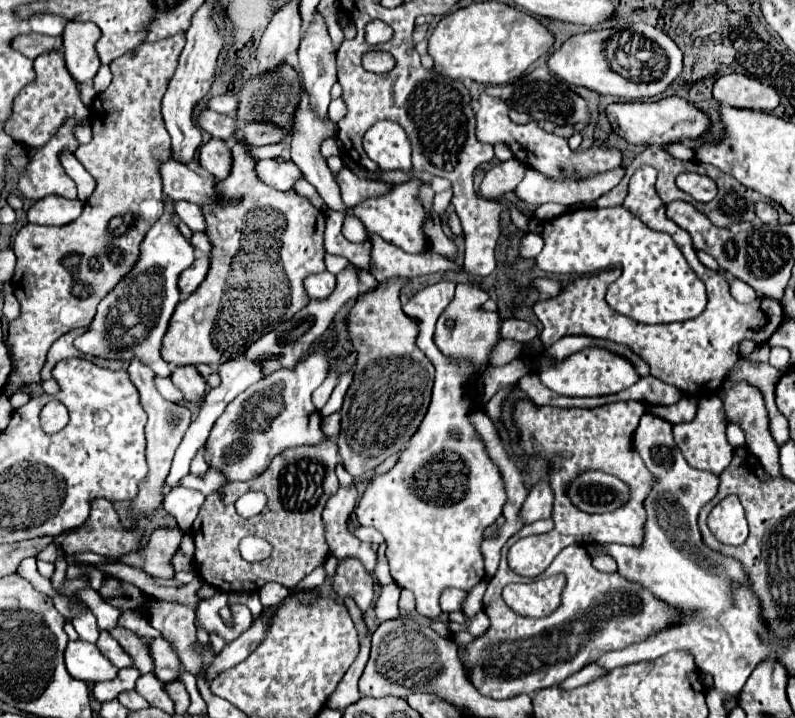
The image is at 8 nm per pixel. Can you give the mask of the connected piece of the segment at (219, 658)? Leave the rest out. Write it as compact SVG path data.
M273 607L265 609L263 617L259 621L253 621L253 627L249 627L249 631L245 631L235 641L227 643L223 651L215 655L213 663L207 667L207 673L205 673L207 681L213 681L221 671L231 669L237 663L241 663L241 659L245 659L257 647L257 643L261 643L261 639L265 637L265 619L269 619L269 611L273 611Z

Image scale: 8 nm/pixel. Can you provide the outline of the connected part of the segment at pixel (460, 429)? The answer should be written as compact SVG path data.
M441 281L435 285L425 287L417 295L409 299L407 305L403 305L403 311L407 317L411 317L417 323L417 347L425 353L425 357L433 363L437 377L433 385L433 395L431 395L431 405L427 409L427 415L409 441L407 451L403 451L401 459L397 465L385 473L377 475L371 479L367 485L367 491L363 493L355 515L361 525L375 527L387 541L387 559L389 559L389 569L393 581L401 589L409 589L415 593L415 601L419 607L419 613L425 617L439 617L441 607L439 607L439 597L445 589L457 587L463 591L471 591L483 577L483 557L479 551L479 543L483 537L483 531L497 521L501 515L503 503L505 503L505 489L503 489L503 479L499 475L499 469L493 465L493 461L487 457L485 447L467 421L467 413L475 407L475 401L469 397L463 397L465 389L465 363L451 363L445 359L439 349L433 343L433 331L435 331L435 321L441 315L441 311L451 303L455 291L453 281Z

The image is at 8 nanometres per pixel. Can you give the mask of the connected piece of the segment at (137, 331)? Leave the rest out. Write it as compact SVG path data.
M163 199L165 211L161 219L147 231L143 243L139 245L139 255L131 271L101 299L97 315L89 329L79 335L73 345L83 355L103 357L103 359L141 359L147 367L155 371L157 377L169 377L171 369L159 355L159 343L165 335L169 319L179 303L177 275L193 263L193 247L183 237L175 225L175 209L169 199Z

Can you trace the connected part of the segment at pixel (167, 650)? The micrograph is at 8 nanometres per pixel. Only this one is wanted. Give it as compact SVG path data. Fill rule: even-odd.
M157 637L157 639L149 639L149 653L153 657L153 663L155 663L155 677L161 679L161 681L173 681L175 677L179 677L179 659L177 659L177 653L173 651L171 643L165 641L163 637Z

